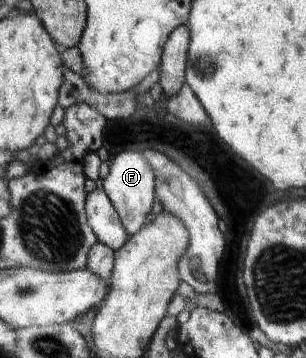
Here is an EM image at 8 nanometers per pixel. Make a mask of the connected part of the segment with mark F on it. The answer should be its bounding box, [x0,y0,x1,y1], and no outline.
[103,152,156,236]

